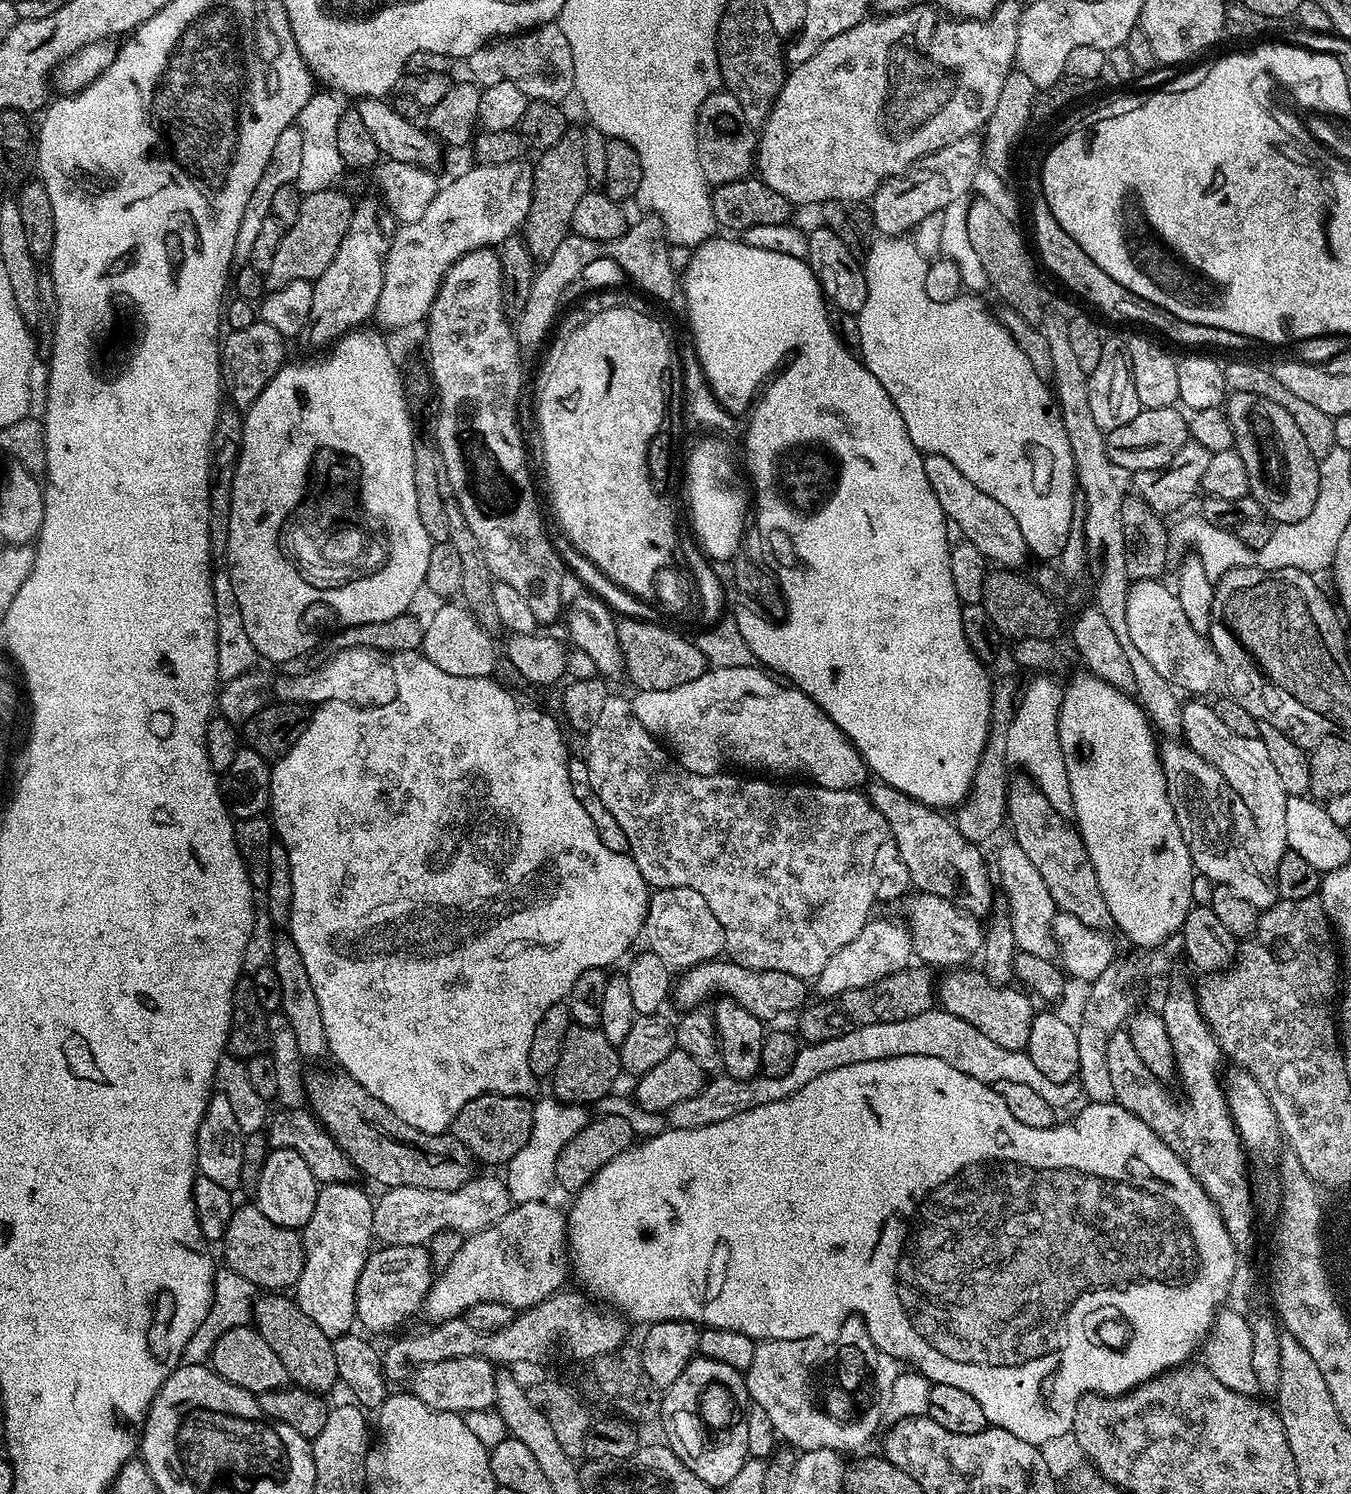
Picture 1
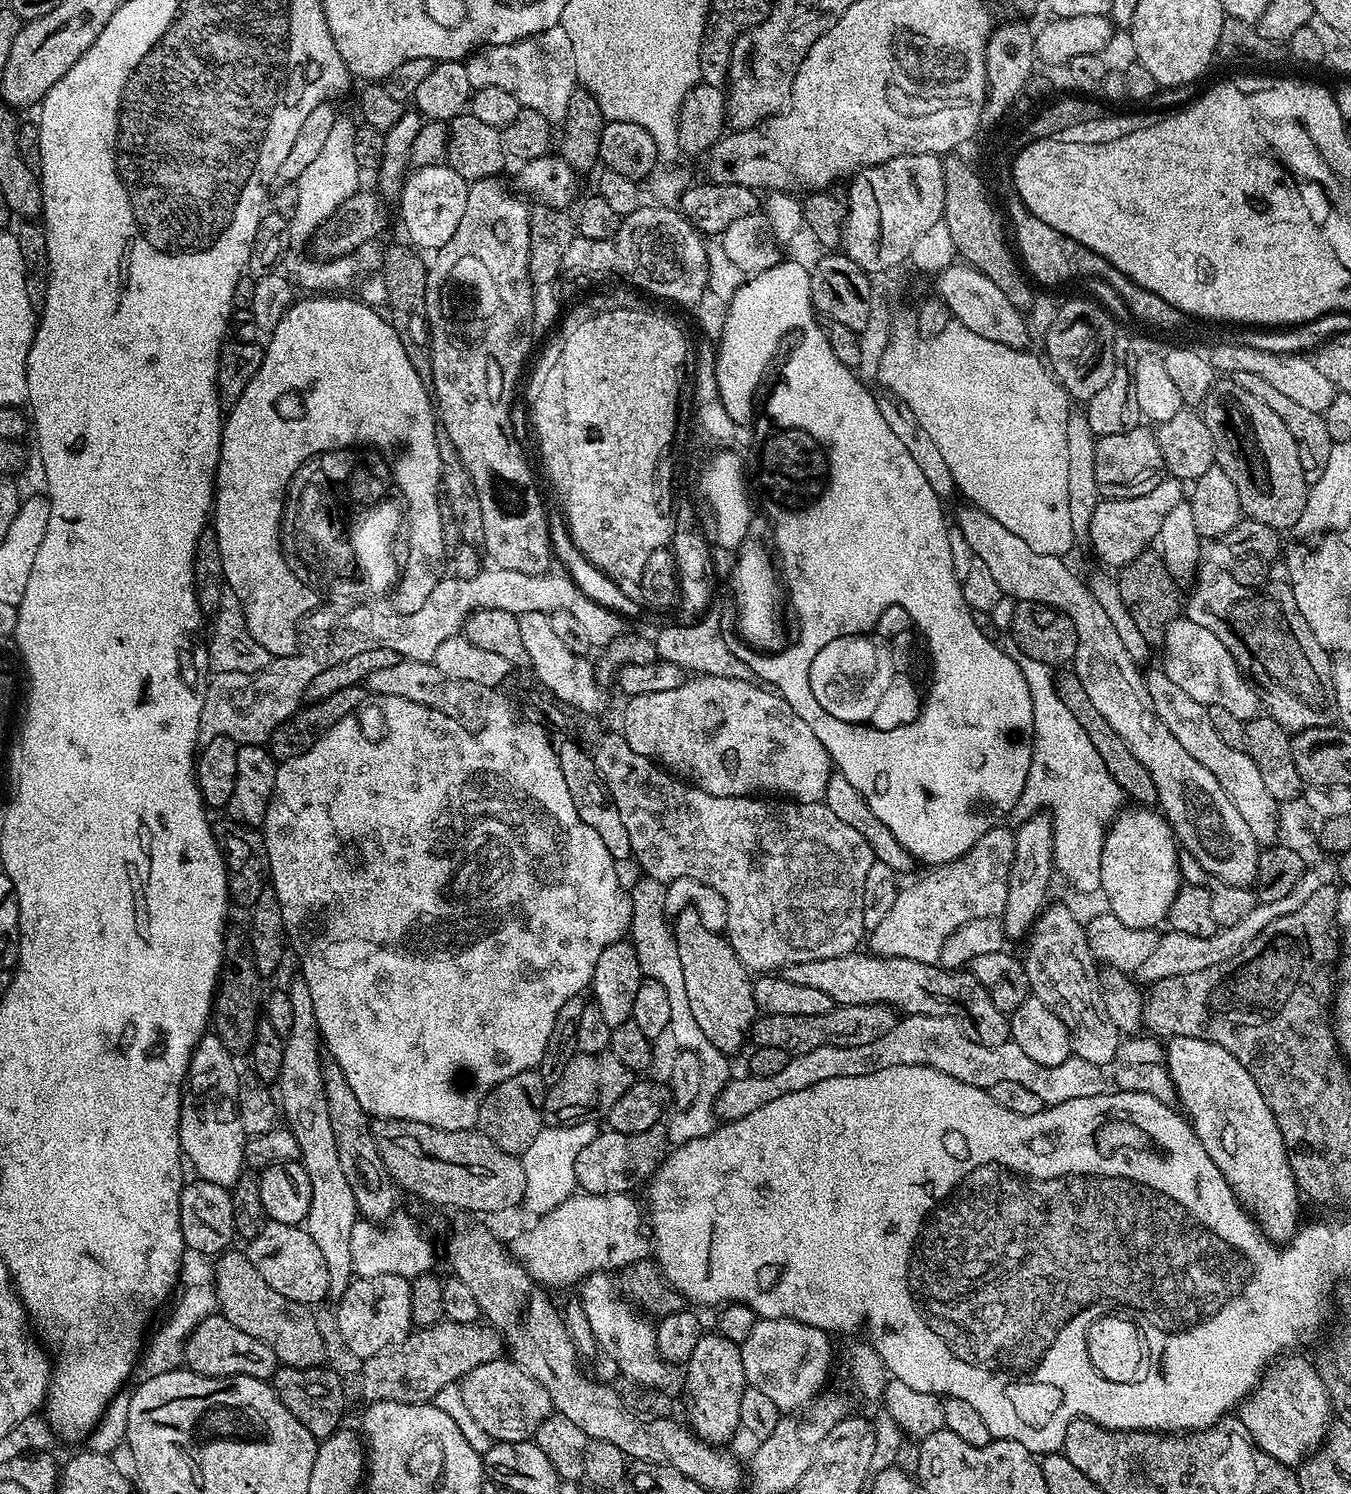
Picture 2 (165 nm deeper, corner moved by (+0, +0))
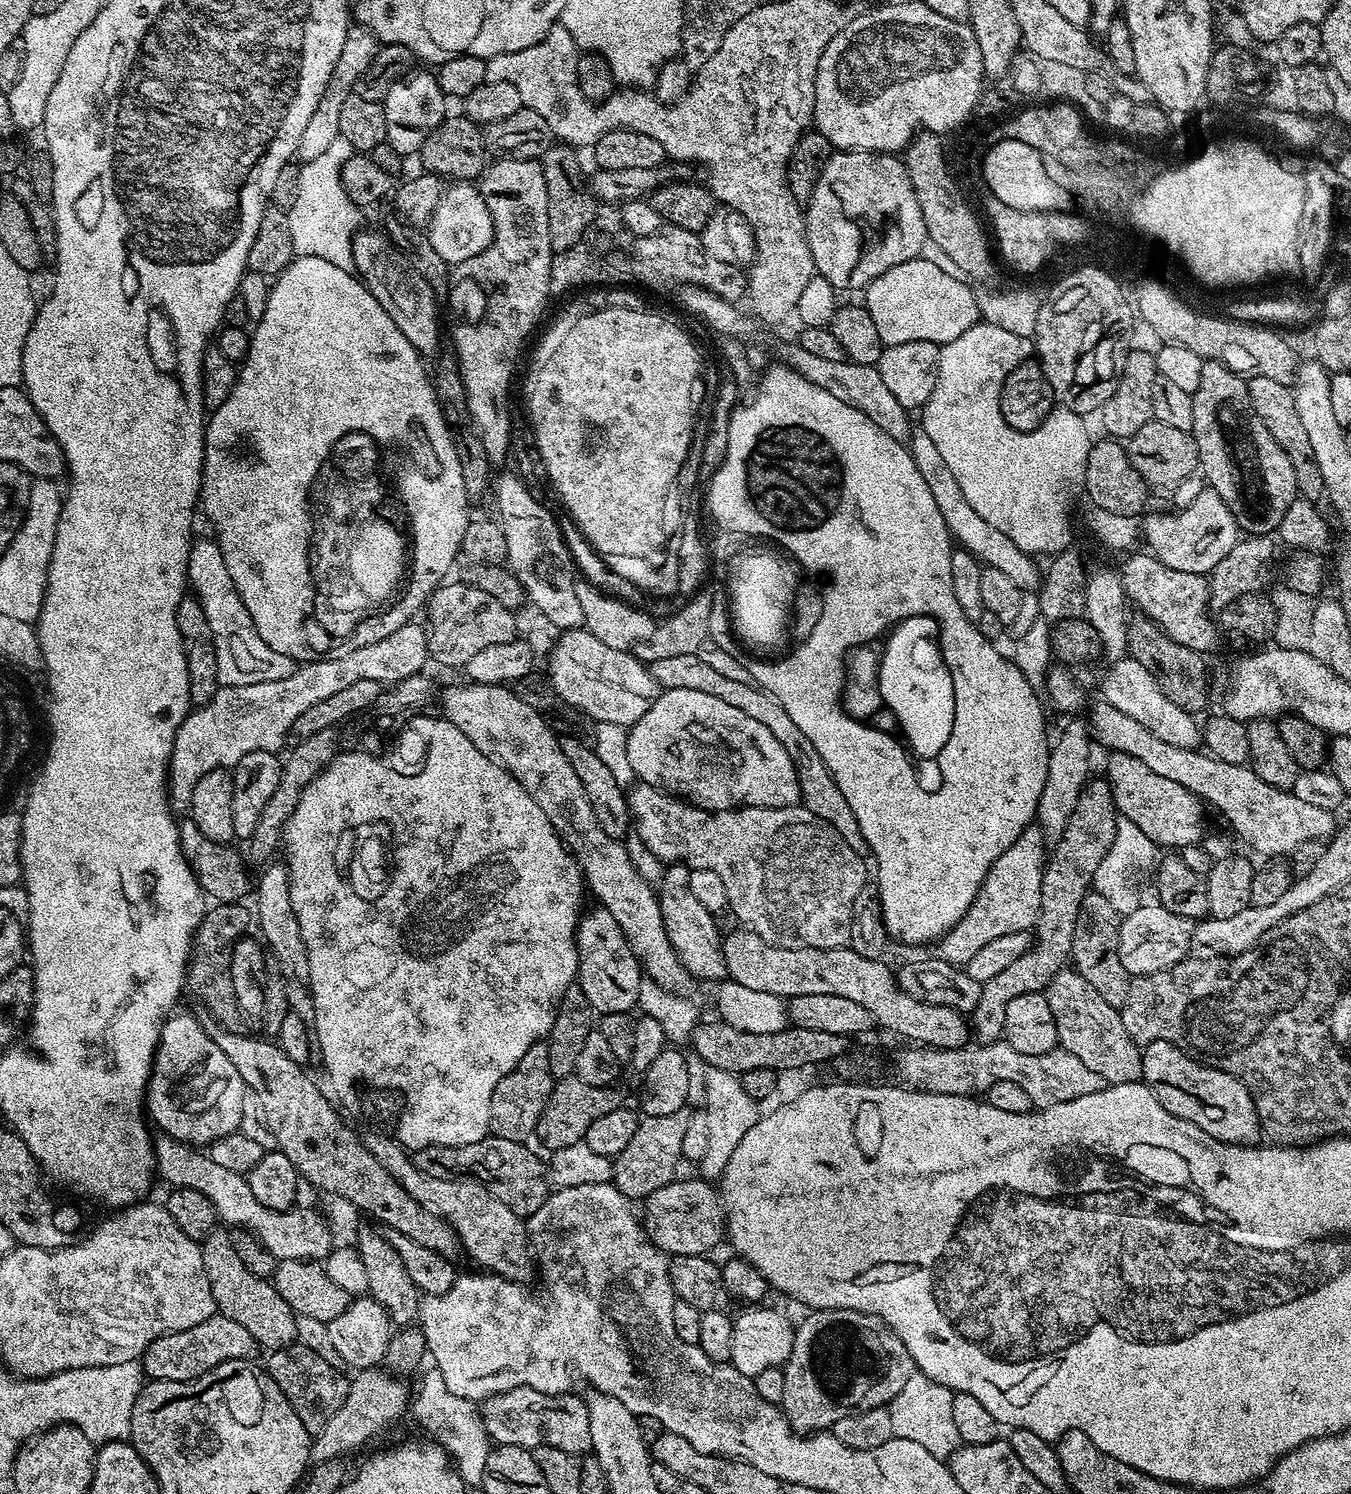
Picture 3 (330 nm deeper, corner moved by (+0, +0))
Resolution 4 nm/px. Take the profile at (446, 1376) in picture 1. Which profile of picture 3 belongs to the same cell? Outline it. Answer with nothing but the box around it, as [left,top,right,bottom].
[482,1388,592,1454]

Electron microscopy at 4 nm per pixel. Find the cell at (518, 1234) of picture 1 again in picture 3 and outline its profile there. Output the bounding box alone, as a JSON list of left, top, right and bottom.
[646,1178,726,1258]

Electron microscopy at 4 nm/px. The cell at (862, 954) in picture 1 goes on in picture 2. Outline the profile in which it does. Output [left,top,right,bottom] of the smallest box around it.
[866,826,1016,964]

